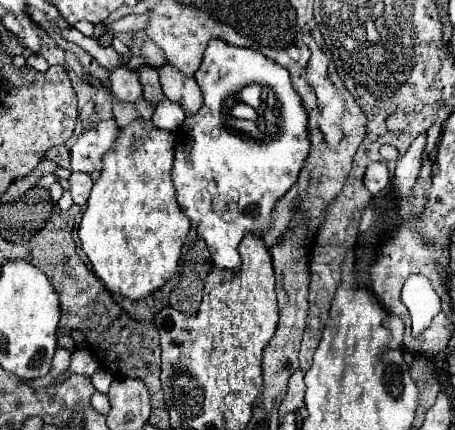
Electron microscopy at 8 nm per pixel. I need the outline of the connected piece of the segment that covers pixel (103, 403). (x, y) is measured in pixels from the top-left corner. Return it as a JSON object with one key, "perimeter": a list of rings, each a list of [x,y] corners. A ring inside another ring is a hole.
{"perimeter":[[[93,392],[93,396],[91,396],[91,406],[97,410],[97,412],[103,412],[103,414],[107,414],[109,412],[109,400],[107,400],[107,396],[103,394],[103,392]]]}

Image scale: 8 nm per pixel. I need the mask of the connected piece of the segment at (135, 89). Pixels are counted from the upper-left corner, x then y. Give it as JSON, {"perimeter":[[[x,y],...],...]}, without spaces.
{"perimeter":[[[119,66],[113,70],[111,86],[113,86],[111,88],[113,96],[117,100],[123,100],[123,102],[135,102],[143,92],[143,86],[141,86],[137,72],[129,70],[127,66]]]}

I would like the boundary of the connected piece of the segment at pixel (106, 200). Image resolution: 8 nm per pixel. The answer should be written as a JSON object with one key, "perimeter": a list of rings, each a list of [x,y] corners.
{"perimeter":[[[135,120],[119,132],[113,150],[109,150],[103,158],[101,178],[93,184],[87,210],[79,224],[79,238],[83,252],[91,262],[93,274],[111,294],[119,294],[137,302],[149,296],[151,292],[159,290],[177,274],[181,248],[187,242],[191,220],[181,212],[175,200],[175,190],[171,184],[173,150],[173,132],[157,130],[151,122],[145,120]]]}

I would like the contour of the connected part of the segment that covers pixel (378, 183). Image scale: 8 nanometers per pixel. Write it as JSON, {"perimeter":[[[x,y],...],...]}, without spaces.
{"perimeter":[[[373,162],[365,170],[365,188],[367,190],[383,190],[389,184],[387,166],[381,162]]]}

